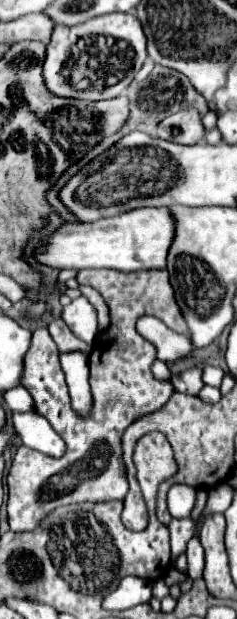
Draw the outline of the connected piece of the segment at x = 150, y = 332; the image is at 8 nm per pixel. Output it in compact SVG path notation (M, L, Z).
M144 315L138 319L136 331L158 349L158 359L164 363L176 363L184 357L188 357L196 347L192 345L188 335L180 335L172 329L168 329L160 319Z

